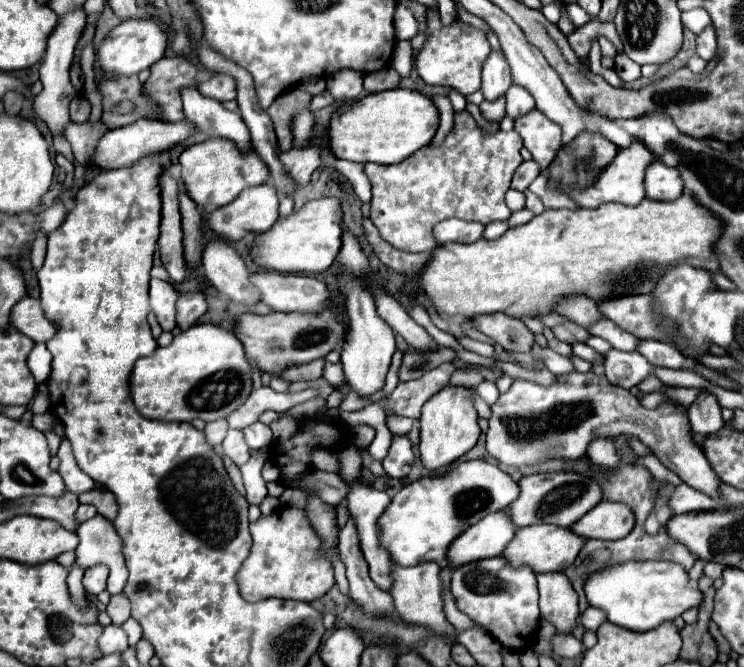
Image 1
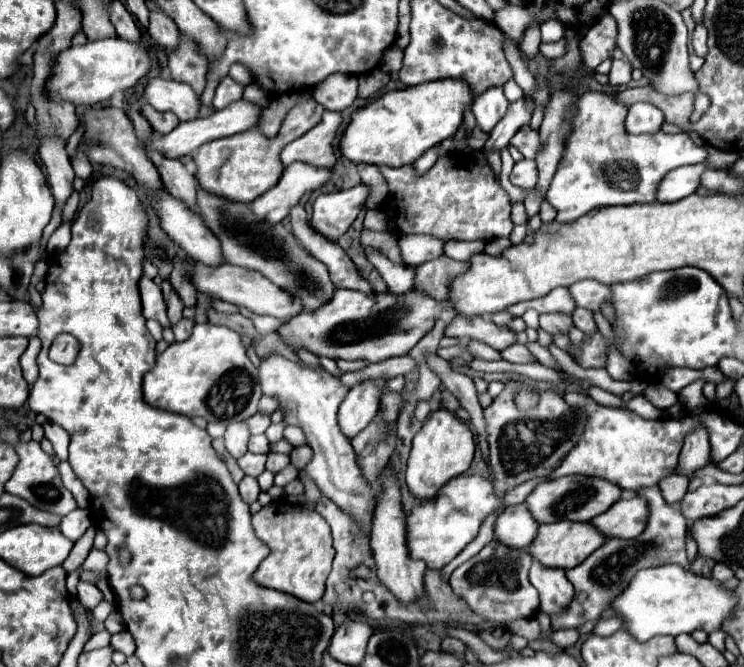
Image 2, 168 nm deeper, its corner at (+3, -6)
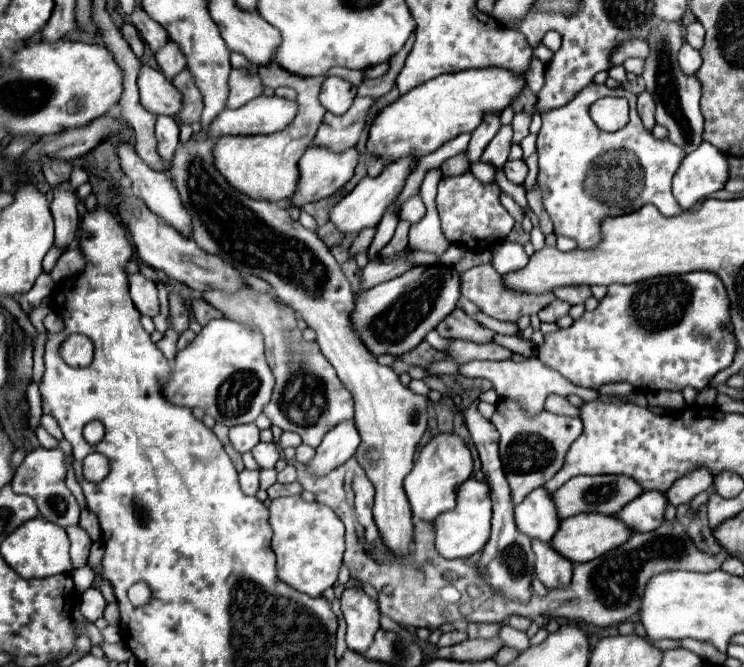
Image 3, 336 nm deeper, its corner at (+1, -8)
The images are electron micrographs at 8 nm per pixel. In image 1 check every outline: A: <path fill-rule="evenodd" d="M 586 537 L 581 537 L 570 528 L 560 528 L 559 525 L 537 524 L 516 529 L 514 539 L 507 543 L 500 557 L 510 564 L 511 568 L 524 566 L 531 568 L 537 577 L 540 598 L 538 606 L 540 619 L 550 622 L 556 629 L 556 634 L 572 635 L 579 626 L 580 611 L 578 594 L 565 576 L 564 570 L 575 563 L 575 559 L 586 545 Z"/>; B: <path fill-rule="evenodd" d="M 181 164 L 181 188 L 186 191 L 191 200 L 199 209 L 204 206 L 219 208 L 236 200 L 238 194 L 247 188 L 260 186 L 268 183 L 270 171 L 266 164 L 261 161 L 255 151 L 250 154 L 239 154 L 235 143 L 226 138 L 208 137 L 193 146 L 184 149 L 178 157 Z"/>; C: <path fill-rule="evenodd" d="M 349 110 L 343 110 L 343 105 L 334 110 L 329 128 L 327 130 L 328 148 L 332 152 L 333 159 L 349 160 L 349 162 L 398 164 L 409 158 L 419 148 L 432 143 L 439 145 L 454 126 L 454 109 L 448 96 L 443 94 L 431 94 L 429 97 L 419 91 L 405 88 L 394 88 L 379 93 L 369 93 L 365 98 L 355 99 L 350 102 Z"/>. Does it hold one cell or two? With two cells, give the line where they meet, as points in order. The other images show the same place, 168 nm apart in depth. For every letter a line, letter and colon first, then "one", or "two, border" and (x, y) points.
A: two, border (563, 572), (548, 571), (535, 574)
B: one
C: two, border (429, 97), (438, 114), (438, 125), (432, 137), (432, 142)

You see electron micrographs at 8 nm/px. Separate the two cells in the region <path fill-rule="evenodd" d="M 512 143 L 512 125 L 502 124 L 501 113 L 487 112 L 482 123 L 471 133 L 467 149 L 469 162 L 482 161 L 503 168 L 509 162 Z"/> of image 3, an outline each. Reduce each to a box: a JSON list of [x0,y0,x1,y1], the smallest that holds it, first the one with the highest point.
[[467,112,502,164],[480,124,513,169]]

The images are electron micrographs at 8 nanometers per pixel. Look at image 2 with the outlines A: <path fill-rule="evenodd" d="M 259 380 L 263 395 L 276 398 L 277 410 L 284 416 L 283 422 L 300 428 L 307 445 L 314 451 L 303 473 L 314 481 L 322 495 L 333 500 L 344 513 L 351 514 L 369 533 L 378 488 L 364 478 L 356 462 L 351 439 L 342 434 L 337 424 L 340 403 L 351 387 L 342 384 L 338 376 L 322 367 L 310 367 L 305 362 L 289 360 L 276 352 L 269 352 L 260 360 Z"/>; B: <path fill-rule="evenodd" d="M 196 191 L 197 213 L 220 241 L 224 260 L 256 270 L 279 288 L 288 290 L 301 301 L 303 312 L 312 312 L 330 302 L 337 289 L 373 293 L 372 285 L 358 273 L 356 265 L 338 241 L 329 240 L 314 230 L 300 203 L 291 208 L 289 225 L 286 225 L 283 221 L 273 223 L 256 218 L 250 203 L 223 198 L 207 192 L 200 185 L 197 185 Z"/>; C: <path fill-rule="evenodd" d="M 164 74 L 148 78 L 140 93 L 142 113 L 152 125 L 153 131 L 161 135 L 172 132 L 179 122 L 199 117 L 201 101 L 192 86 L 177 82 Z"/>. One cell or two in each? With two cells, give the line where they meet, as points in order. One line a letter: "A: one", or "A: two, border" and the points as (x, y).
A: one
B: two, border (289, 225), (293, 235), (300, 244), (324, 264), (336, 289)
C: two, border (143, 102), (147, 102), (159, 111), (170, 111), (180, 121)

